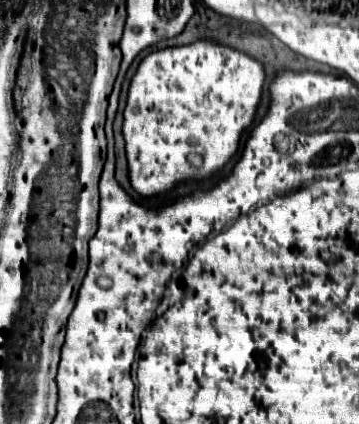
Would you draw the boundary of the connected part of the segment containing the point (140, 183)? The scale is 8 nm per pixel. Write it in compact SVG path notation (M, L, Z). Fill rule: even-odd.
M211 41L149 53L131 81L122 126L133 189L139 195L149 197L173 189L179 181L203 179L221 169L235 155L243 129L249 127L255 117L263 83L265 71L259 61ZM191 155L199 155L201 165L191 165Z

